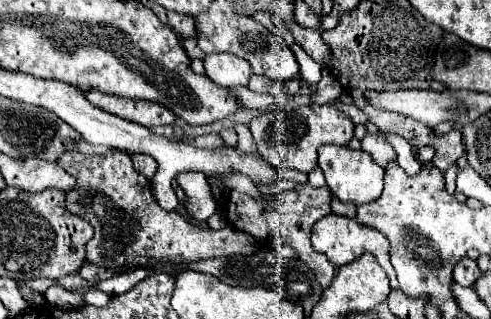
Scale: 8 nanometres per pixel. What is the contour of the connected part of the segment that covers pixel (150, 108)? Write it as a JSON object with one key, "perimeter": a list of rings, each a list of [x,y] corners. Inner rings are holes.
{"perimeter":[[[89,90],[89,94],[85,94],[87,100],[109,112],[115,114],[123,120],[141,124],[145,128],[155,128],[155,126],[163,126],[163,124],[173,124],[175,116],[171,114],[171,110],[167,110],[165,106],[159,106],[155,102],[137,102],[131,98],[119,98],[119,96],[111,96],[111,94],[101,94],[99,90]]]}

